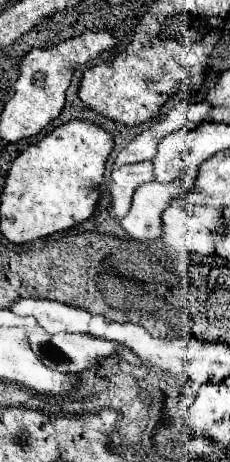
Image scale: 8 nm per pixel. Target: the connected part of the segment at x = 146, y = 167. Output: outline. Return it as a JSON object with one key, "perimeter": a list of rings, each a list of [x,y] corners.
{"perimeter":[[[142,161],[136,165],[126,165],[120,169],[112,171],[112,177],[106,185],[106,191],[110,193],[110,201],[112,201],[112,213],[122,219],[132,203],[132,195],[136,191],[138,185],[152,181],[152,163],[150,161]]]}

